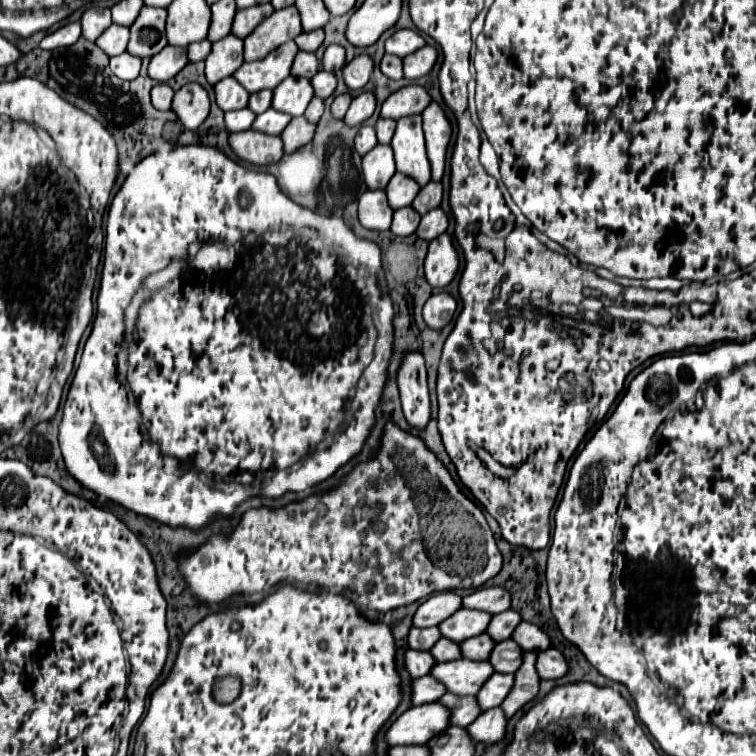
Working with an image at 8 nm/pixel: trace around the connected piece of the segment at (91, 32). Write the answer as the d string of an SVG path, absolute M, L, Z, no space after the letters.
M88 7L82 13L82 35L88 41L96 41L96 37L100 37L100 33L112 23L110 19L110 9L108 7Z

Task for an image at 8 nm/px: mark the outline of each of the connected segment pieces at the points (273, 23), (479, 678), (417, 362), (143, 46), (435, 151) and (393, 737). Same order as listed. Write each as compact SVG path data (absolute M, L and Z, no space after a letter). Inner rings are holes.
M294 5L274 11L244 39L244 61L264 59L272 49L294 39L300 31L300 15Z
M456 659L446 663L436 663L430 669L430 675L440 681L448 693L454 695L476 695L480 685L492 675L492 665L488 661L468 661Z
M406 351L396 373L402 409L410 425L424 429L430 417L430 397L426 387L426 367L420 351Z
M142 7L136 21L130 25L130 41L128 53L136 57L152 57L166 47L164 37L166 25L166 9L156 7Z
M434 101L422 111L422 121L424 121L428 161L430 161L430 167L432 167L432 181L440 181L442 175L444 175L446 147L448 147L452 129L450 129L450 123L448 123L444 111Z
M426 703L404 711L384 733L388 745L424 745L448 729L448 709Z

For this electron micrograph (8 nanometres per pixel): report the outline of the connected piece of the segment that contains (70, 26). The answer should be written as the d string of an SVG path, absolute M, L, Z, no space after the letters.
M66 23L58 27L56 31L48 33L40 41L40 49L56 49L56 47L68 47L74 45L80 37L80 23Z

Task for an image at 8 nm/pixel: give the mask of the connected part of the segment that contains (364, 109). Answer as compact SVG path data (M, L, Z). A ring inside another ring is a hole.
M364 91L364 93L360 93L360 95L356 95L352 99L352 103L350 103L348 111L346 111L344 123L348 127L358 127L358 125L362 125L374 113L374 109L376 109L376 97L374 97L374 93Z

